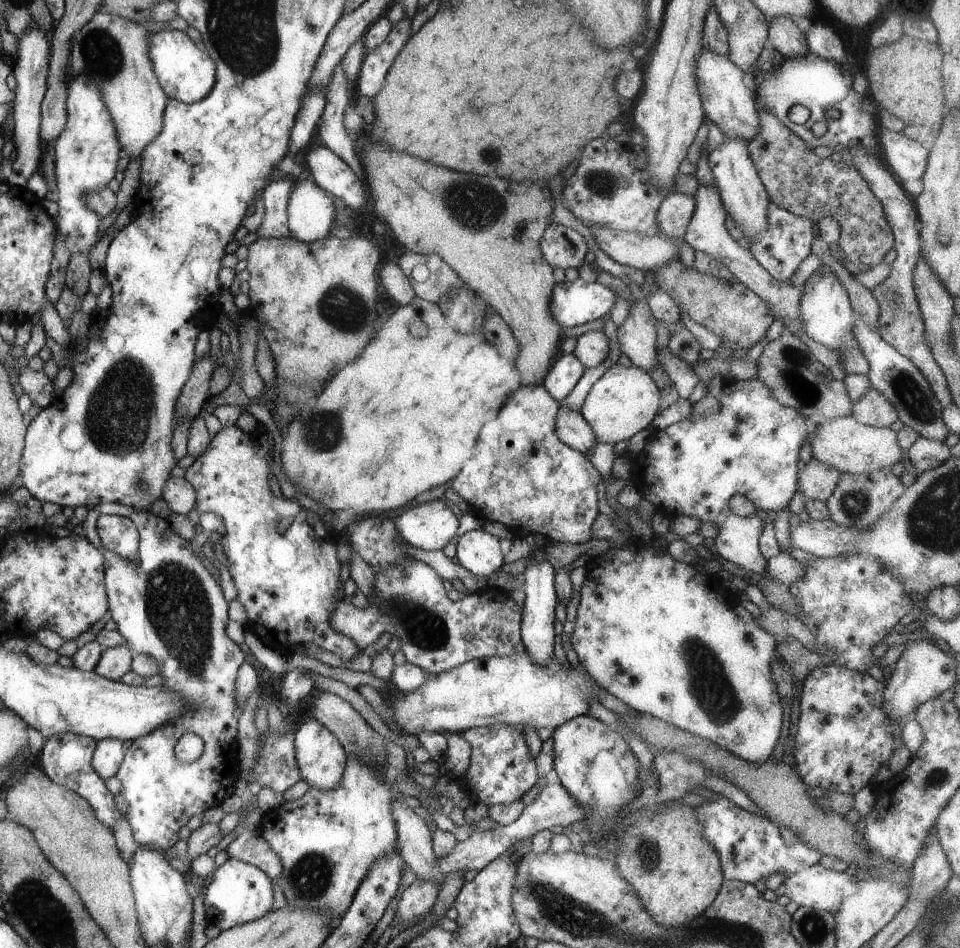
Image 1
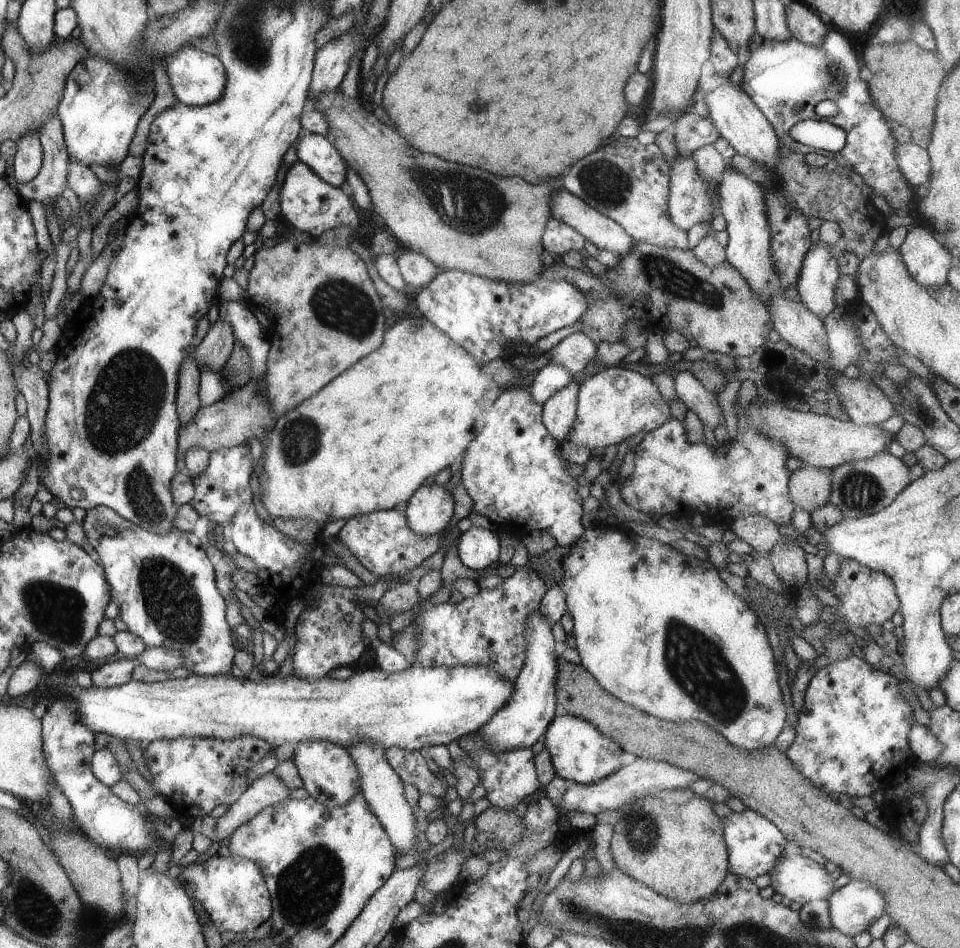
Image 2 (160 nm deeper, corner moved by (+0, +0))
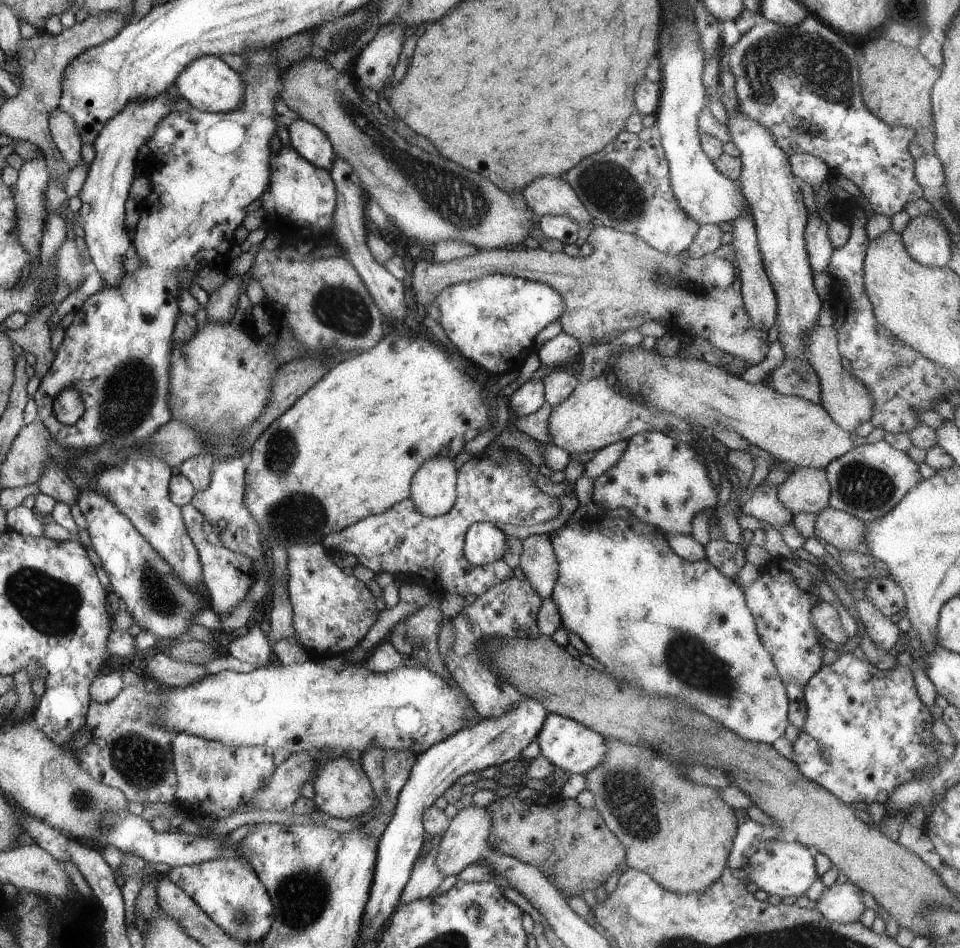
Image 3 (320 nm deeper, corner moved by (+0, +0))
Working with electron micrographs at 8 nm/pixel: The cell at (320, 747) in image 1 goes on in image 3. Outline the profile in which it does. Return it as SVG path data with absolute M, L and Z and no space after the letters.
M346 756L328 758L328 762L324 762L316 770L316 776L312 778L312 788L314 790L312 802L314 802L317 810L328 814L330 817L344 820L358 818L362 814L366 814L374 806L374 800L377 798L368 776L362 769L361 762L346 758Z

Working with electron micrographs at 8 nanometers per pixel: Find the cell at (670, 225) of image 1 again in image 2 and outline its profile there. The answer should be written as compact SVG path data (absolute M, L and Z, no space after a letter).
M676 156L670 172L670 194L668 198L668 216L680 230L688 231L700 222L710 222L719 212L717 188L700 174L692 157Z

